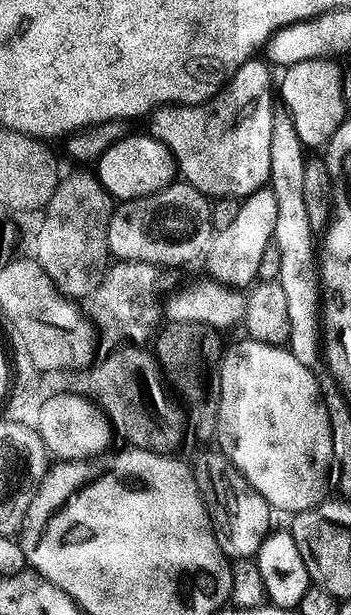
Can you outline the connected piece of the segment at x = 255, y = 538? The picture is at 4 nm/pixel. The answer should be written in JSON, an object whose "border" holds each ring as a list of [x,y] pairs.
{"border":[[[211,448],[207,454],[200,455],[192,462],[192,469],[202,498],[206,501],[210,520],[214,524],[216,544],[220,544],[227,559],[254,558],[260,544],[272,529],[270,503],[264,500],[264,496],[260,496],[260,492],[256,492],[256,488],[252,488],[252,484],[248,484],[242,471],[234,467],[217,448]]]}

